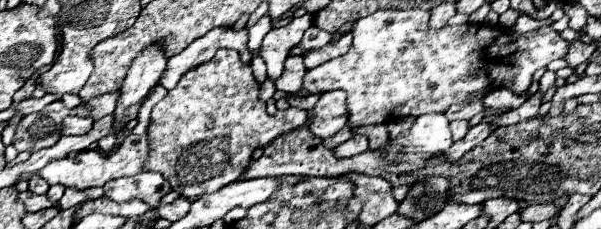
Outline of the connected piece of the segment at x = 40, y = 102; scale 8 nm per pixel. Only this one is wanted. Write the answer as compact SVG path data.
M45 95L43 99L35 99L35 97L31 97L31 99L25 99L25 101L21 101L19 105L17 105L17 109L23 113L23 115L29 115L29 113L33 113L33 111L41 111L41 109L45 109L49 103L53 103L57 97L55 95Z

